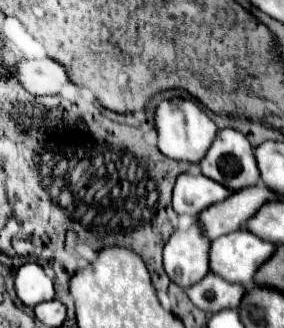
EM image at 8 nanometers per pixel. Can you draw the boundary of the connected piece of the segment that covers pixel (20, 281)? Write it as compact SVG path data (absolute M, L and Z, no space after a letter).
M26 263L16 273L16 293L22 303L34 307L54 299L54 283L38 263Z

